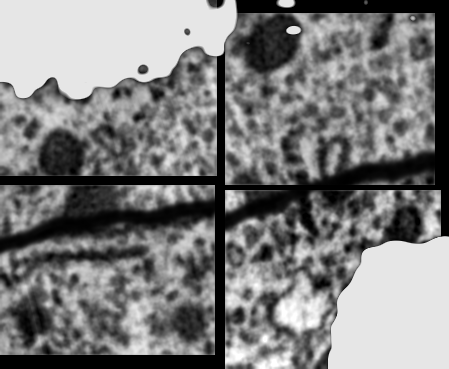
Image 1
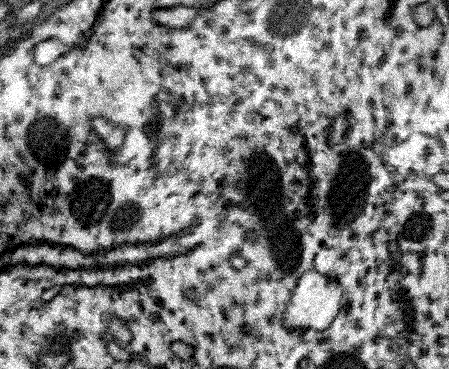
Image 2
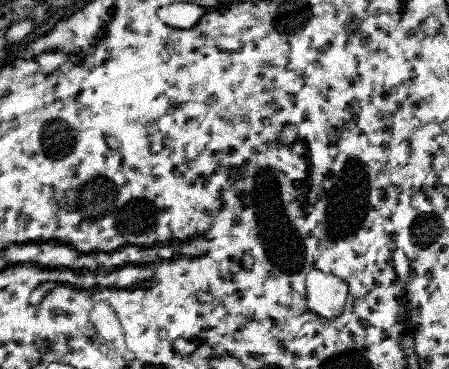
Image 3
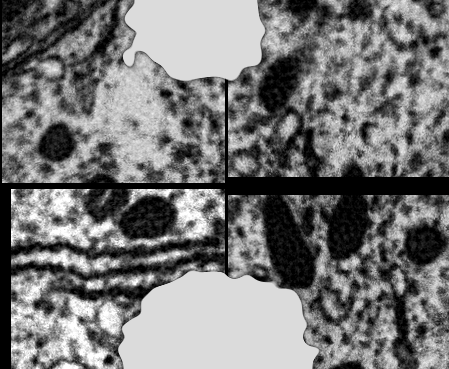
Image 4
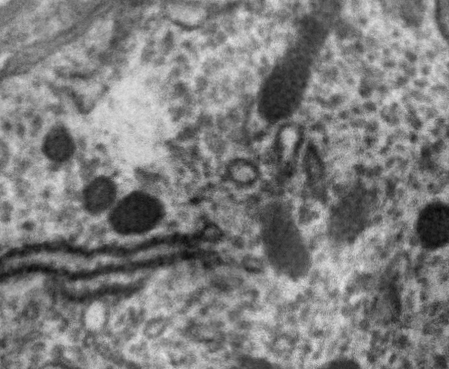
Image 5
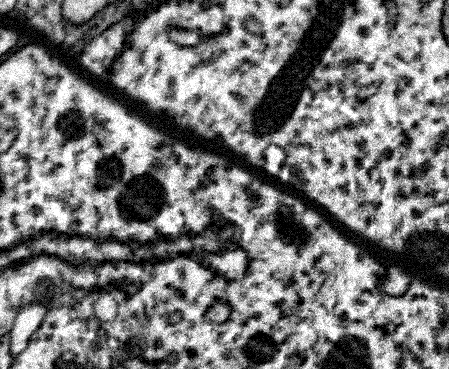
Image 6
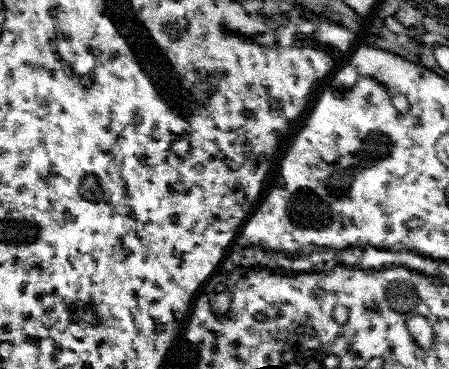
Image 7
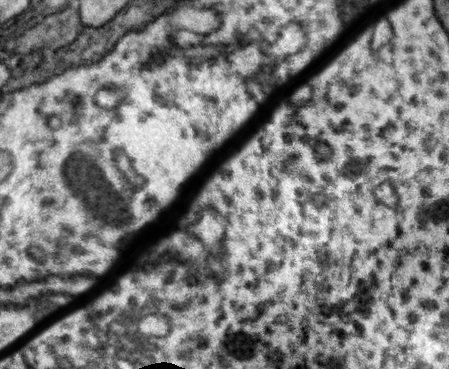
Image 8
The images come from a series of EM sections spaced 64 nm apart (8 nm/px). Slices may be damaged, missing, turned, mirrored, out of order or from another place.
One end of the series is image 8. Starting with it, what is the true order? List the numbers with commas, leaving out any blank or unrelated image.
8, 7, 6, 5, 4, 3, 2, 1

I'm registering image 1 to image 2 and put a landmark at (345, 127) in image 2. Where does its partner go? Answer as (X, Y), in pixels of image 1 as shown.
(343, 161)

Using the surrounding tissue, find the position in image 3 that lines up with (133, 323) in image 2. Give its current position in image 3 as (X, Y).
(127, 323)

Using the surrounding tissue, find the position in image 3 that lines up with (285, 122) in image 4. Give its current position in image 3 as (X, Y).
(281, 132)

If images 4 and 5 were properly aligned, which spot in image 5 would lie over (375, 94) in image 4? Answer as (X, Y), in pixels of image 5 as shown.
(372, 104)

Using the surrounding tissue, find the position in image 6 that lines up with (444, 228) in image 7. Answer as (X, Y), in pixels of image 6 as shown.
(2, 218)

